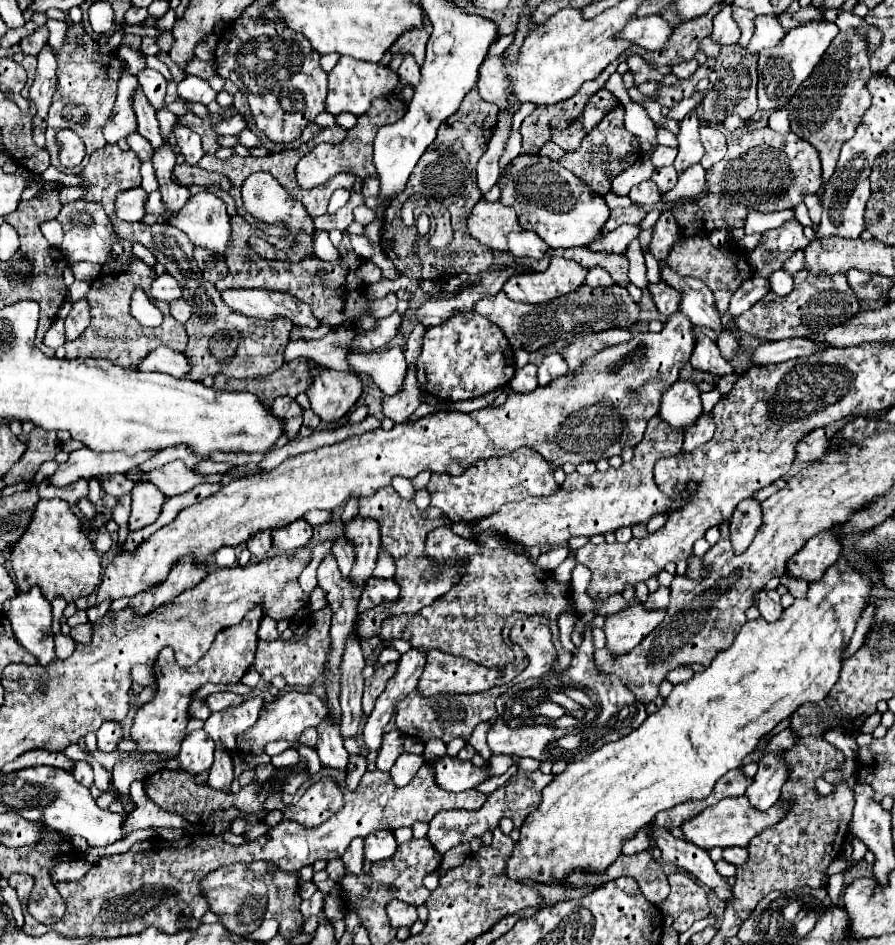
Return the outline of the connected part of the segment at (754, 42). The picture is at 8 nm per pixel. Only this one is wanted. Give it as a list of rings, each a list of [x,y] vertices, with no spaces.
[[[758,16],[756,18],[756,32],[748,44],[750,52],[760,52],[762,48],[770,48],[778,44],[786,36],[786,30],[778,22],[776,16]]]

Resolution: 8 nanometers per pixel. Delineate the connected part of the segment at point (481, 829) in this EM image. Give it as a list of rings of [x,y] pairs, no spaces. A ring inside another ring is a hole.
[[[518,770],[502,788],[498,788],[494,794],[488,796],[486,804],[478,812],[466,812],[466,810],[438,812],[438,816],[434,816],[434,820],[430,820],[430,830],[428,830],[426,838],[430,838],[430,844],[434,844],[434,848],[438,848],[440,854],[444,854],[464,840],[470,842],[476,836],[482,838],[484,832],[496,828],[500,818],[504,818],[504,816],[514,822],[514,828],[520,828],[524,818],[538,808],[540,792],[544,786],[548,786],[552,782],[552,778],[554,778],[554,774],[542,774],[540,770],[534,770],[534,772]]]

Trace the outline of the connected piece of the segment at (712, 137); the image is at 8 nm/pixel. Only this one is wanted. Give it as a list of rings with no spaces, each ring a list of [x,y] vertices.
[[[706,124],[700,128],[700,140],[704,144],[704,158],[702,158],[702,168],[712,168],[718,160],[724,158],[726,154],[726,134],[720,126],[712,126],[712,124]]]

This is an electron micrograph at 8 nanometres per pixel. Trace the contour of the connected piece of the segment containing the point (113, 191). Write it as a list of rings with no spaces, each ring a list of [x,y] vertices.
[[[108,144],[108,146],[104,146],[104,148],[100,148],[100,150],[94,150],[94,152],[90,154],[90,162],[88,162],[88,166],[80,172],[80,178],[82,178],[80,186],[86,188],[86,194],[84,194],[82,200],[100,202],[100,204],[104,206],[106,214],[112,218],[112,216],[114,216],[114,200],[116,200],[118,192],[136,188],[136,186],[140,186],[140,182],[142,182],[142,176],[140,176],[140,160],[138,160],[138,156],[136,156],[132,150],[124,152],[124,150],[120,150],[118,146]]]

